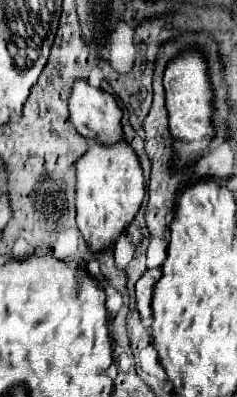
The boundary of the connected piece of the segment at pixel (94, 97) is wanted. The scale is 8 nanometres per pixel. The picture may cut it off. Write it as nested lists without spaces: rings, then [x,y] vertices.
[[[86,78],[74,80],[68,98],[68,110],[78,134],[102,142],[116,142],[122,138],[120,106],[108,92],[90,86]]]

